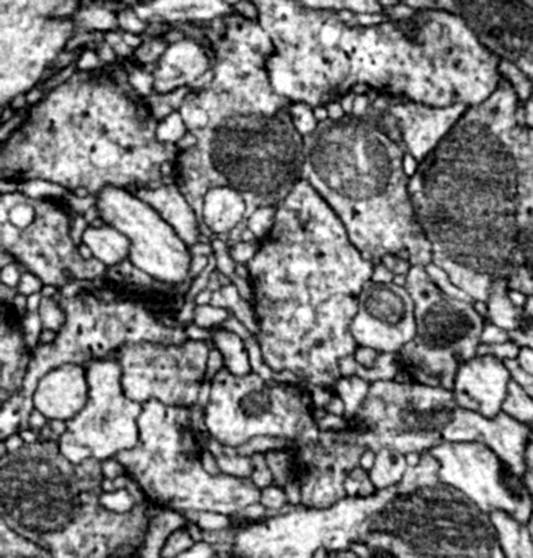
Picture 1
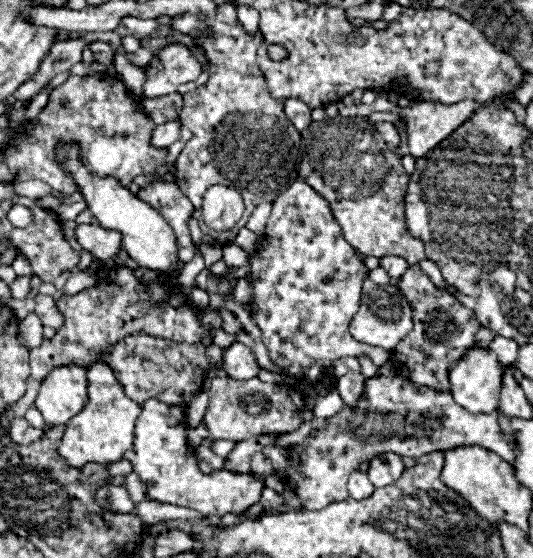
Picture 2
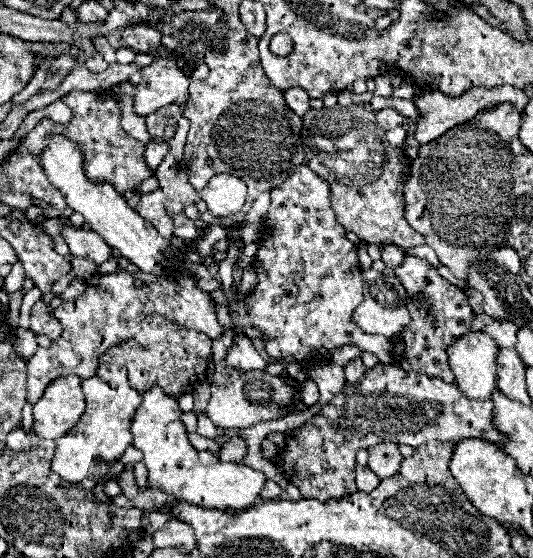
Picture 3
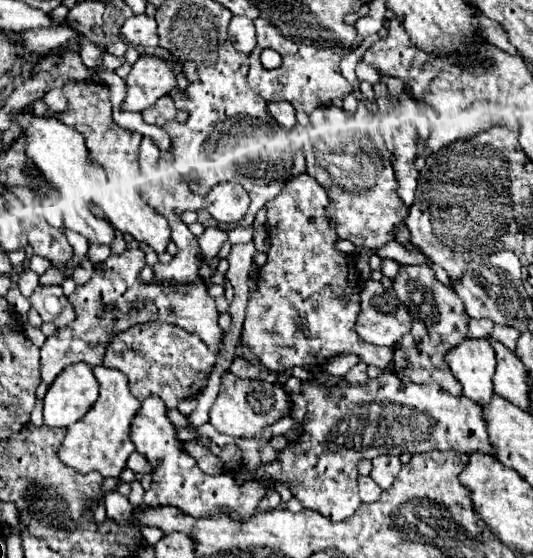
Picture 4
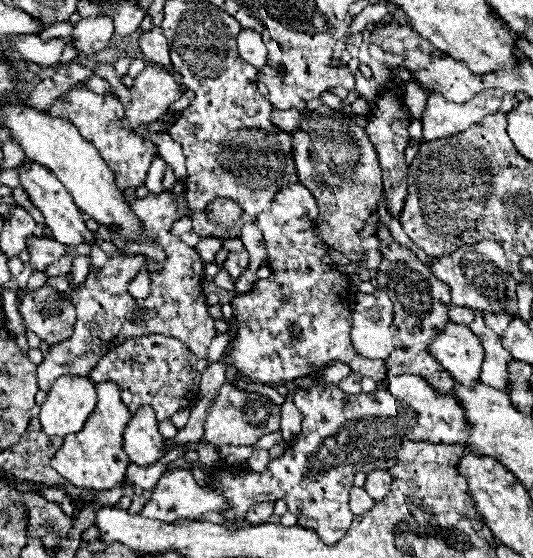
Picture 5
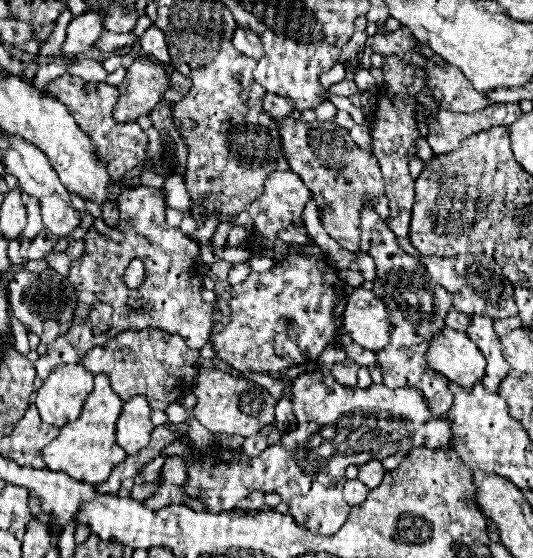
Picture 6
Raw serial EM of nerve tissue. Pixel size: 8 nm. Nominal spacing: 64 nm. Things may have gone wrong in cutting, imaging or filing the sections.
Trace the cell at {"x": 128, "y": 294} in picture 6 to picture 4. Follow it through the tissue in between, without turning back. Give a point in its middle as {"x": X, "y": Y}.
{"x": 115, "y": 300}

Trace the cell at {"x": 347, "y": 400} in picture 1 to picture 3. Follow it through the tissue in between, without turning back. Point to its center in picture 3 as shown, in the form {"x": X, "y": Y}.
{"x": 355, "y": 370}

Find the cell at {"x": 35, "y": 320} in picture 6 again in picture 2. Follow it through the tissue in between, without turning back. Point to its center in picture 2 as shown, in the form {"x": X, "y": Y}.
{"x": 46, "y": 307}

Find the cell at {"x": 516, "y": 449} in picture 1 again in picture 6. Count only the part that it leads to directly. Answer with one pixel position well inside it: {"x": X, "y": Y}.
{"x": 336, "y": 426}

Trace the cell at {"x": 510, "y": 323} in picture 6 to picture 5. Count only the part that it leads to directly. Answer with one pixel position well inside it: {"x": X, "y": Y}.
{"x": 499, "y": 323}

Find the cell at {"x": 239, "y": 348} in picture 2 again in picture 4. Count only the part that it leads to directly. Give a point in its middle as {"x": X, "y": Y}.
{"x": 242, "y": 368}

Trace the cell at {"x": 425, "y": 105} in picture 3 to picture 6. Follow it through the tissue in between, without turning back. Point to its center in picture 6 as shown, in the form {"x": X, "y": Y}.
{"x": 448, "y": 131}

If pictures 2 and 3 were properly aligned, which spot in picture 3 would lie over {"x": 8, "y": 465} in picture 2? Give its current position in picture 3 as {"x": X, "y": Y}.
{"x": 4, "y": 476}

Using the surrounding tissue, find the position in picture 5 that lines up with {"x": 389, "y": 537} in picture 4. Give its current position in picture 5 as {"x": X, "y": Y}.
{"x": 385, "y": 548}

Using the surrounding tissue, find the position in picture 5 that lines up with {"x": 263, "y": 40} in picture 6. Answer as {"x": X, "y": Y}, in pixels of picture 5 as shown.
{"x": 266, "y": 50}

